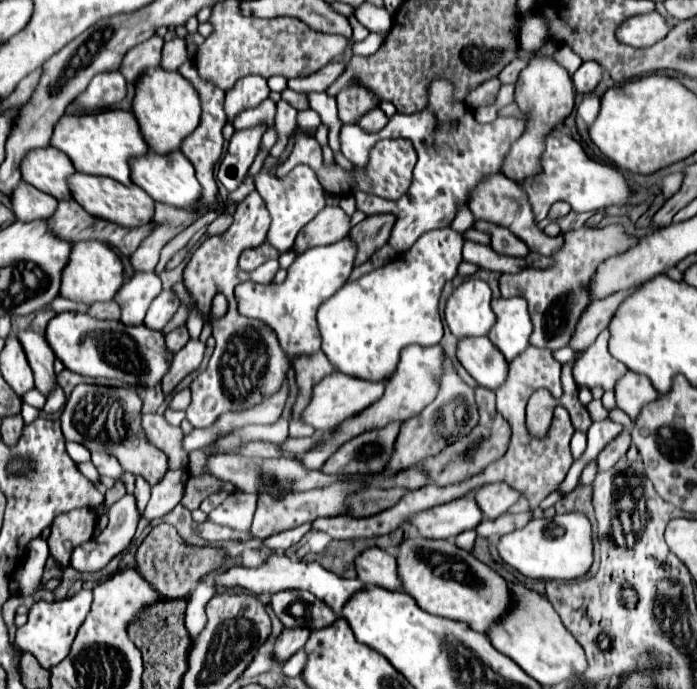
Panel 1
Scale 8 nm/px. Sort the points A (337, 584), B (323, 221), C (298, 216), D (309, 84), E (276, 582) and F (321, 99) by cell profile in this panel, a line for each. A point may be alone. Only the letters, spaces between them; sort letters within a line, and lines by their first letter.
A E
B
C
D
F

